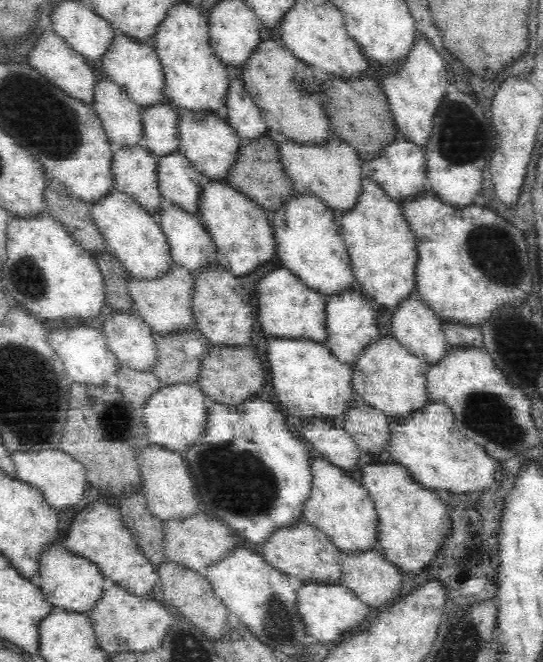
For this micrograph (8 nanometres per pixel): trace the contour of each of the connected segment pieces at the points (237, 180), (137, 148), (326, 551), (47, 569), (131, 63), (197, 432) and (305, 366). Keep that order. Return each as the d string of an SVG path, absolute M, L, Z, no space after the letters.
M260 135L258 138L240 140L234 162L229 171L225 172L226 182L254 201L257 206L267 208L269 211L277 209L294 192L296 184L284 172L277 151L277 142Z
M136 143L114 150L110 167L113 188L131 196L153 215L162 203L155 177L155 159L143 144Z
M304 518L295 519L289 525L274 529L260 544L265 561L283 574L292 575L301 581L316 578L324 583L340 583L340 550L326 536L326 533L311 525Z
M46 543L38 555L38 568L35 582L43 592L45 602L54 608L86 613L102 594L106 579L100 575L100 569L86 557L70 553L62 544Z
M115 32L98 61L102 62L107 78L121 87L139 108L166 102L162 67L150 42L140 42L130 35Z
M162 384L144 401L144 408L142 408L150 443L176 451L184 450L195 440L202 438L204 428L206 428L205 418L208 401L198 384Z
M266 335L266 360L270 368L270 379L277 402L292 416L325 416L337 423L347 404L354 399L351 366L340 363L324 342L314 339L282 338Z

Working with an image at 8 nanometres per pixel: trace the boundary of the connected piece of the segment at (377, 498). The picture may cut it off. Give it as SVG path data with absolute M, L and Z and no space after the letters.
M368 462L360 466L362 474L361 485L366 487L372 502L374 502L377 514L376 542L382 548L384 557L394 563L403 573L418 573L426 566L439 547L440 541L449 533L450 519L447 515L445 504L438 499L438 495L430 489L414 480L410 471L395 462Z

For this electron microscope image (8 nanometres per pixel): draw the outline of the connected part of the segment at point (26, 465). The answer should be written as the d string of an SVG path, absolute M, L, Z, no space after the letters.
M56 449L13 450L8 452L16 469L16 478L40 489L44 499L59 513L62 508L76 506L86 489L87 476L84 467L68 453Z

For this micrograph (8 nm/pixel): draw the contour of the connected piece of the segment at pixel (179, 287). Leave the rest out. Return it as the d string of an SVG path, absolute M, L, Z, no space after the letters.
M174 261L161 275L144 278L128 274L125 278L125 287L132 298L136 314L139 314L152 333L156 334L172 334L182 328L196 328L192 313L190 313L192 286L193 274Z

